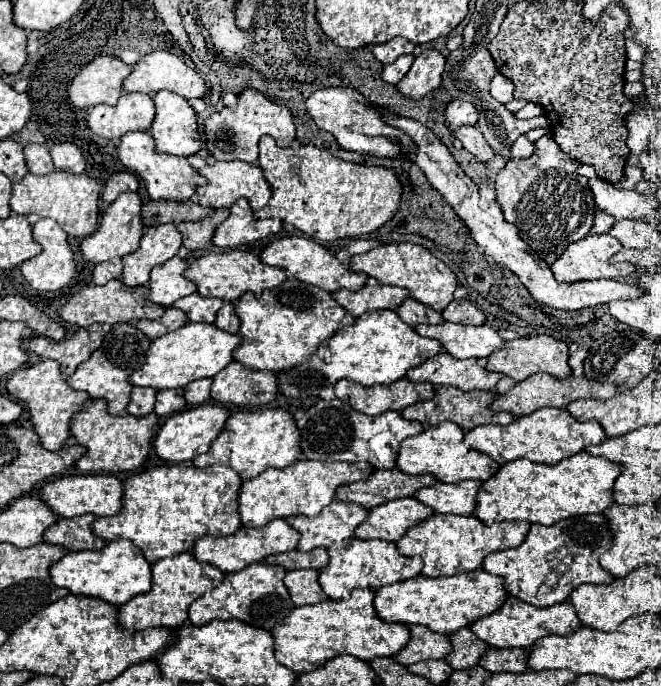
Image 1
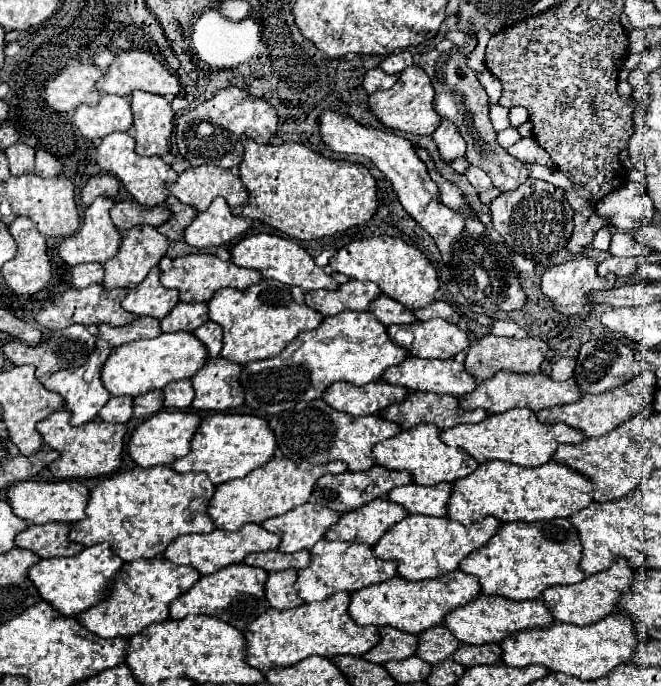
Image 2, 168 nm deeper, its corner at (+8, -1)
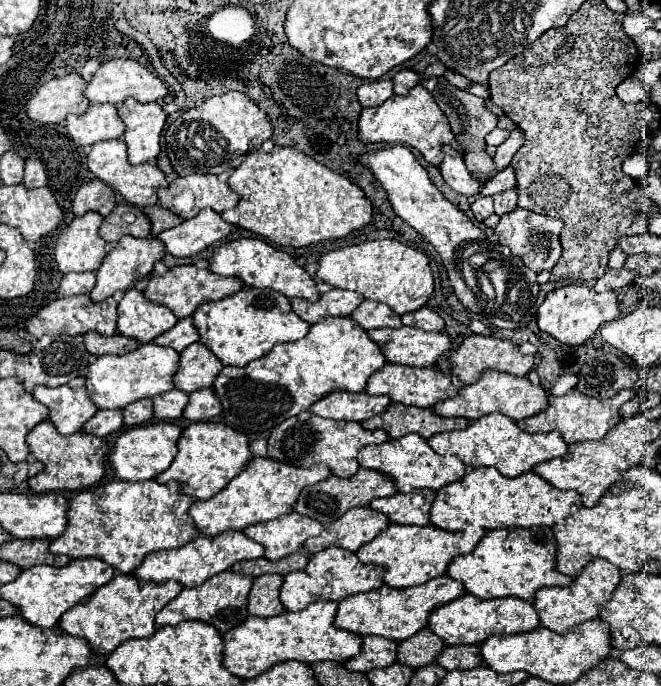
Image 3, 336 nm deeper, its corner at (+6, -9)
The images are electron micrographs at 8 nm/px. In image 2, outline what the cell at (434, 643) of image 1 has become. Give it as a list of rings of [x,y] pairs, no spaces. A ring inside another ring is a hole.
[[[392,626],[380,628],[380,644],[374,646],[370,652],[366,652],[362,658],[376,664],[386,664],[390,660],[406,660],[410,656],[416,656],[418,648],[418,636],[404,634],[402,630],[396,630]]]

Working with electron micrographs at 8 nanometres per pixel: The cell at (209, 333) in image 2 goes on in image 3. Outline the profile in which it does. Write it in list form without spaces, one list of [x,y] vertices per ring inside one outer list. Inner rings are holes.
[[[200,342],[190,344],[186,350],[180,352],[178,370],[174,374],[174,388],[186,394],[208,388],[220,368],[222,362],[208,348],[204,348]]]

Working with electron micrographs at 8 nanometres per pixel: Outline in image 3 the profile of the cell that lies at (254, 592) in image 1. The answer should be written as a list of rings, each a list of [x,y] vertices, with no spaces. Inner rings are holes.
[[[222,572],[222,574],[214,574],[212,578],[208,578],[204,584],[194,586],[194,588],[184,588],[176,600],[168,602],[154,618],[156,626],[176,626],[184,620],[202,620],[212,624],[216,630],[220,630],[222,634],[232,630],[234,626],[238,626],[240,622],[244,622],[248,618],[246,612],[246,604],[248,604],[248,592],[252,588],[254,578],[252,576],[244,576],[244,574],[236,574],[236,572]]]

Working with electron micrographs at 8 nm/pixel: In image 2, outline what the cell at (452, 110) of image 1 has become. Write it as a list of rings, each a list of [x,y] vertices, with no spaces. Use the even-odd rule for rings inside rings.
[[[442,120],[440,126],[432,134],[434,142],[438,144],[438,150],[446,162],[452,162],[458,156],[464,156],[466,142],[462,134],[458,134],[458,126],[454,126],[450,120]]]

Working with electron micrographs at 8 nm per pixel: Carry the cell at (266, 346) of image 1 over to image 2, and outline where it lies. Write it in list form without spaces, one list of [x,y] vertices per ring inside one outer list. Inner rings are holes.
[[[262,280],[246,290],[222,288],[208,302],[208,310],[210,320],[218,322],[224,330],[220,356],[236,364],[250,364],[278,356],[300,332],[314,330],[324,320],[318,310],[304,302],[304,292],[298,286],[286,286],[278,280]]]

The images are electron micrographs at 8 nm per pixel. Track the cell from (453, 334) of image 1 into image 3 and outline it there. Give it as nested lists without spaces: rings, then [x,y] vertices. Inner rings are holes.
[[[378,328],[366,332],[392,364],[428,368],[450,350],[450,336],[442,332],[426,332],[420,328]]]

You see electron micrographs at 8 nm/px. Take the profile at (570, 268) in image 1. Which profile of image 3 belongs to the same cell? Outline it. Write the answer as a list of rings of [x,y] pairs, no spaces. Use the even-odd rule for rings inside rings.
[[[570,284],[546,296],[542,306],[538,308],[536,320],[538,320],[538,328],[550,334],[552,338],[556,338],[558,342],[568,344],[568,346],[580,346],[580,344],[586,344],[586,340],[590,340],[592,334],[604,322],[612,322],[618,316],[620,316],[619,304],[613,291],[596,294],[584,284]]]

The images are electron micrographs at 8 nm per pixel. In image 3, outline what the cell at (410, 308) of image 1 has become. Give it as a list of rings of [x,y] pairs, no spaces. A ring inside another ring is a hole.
[[[364,300],[352,314],[350,318],[362,326],[364,330],[372,330],[372,328],[384,328],[384,326],[390,326],[390,328],[400,328],[402,322],[400,322],[400,316],[394,314],[390,310],[390,306],[382,304],[382,302],[374,302],[374,300]]]

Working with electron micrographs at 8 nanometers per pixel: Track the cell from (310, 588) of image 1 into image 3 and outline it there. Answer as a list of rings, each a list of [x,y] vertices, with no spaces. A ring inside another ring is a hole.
[[[280,574],[258,576],[248,594],[248,612],[252,616],[268,616],[268,618],[282,614],[284,608],[278,598],[280,584],[282,584]]]

